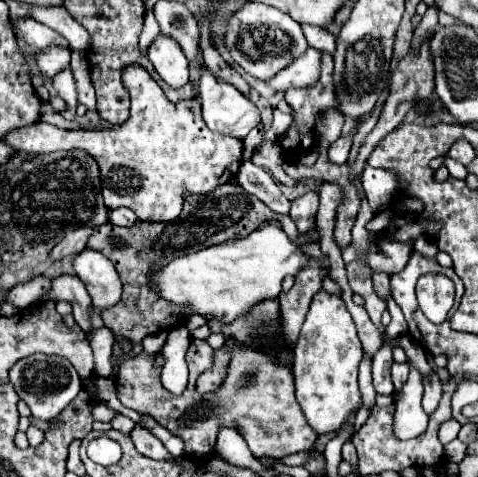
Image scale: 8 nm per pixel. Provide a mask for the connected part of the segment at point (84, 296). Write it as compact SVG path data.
M59 276L51 280L51 290L45 294L45 300L59 302L65 300L73 306L73 318L81 326L83 332L91 332L91 298L85 286L77 280L77 276Z

